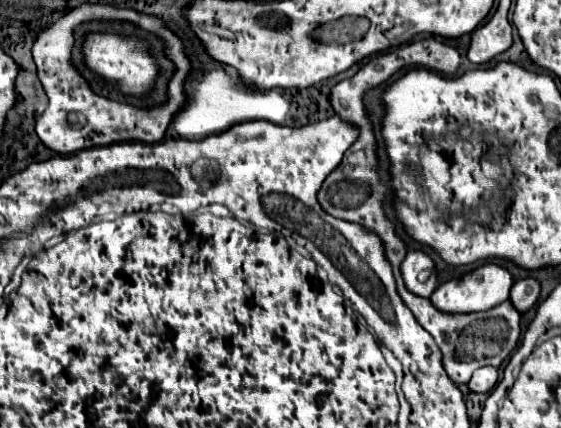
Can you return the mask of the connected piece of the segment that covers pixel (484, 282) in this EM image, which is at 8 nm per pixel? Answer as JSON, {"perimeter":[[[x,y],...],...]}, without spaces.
{"perimeter":[[[485,263],[473,273],[463,275],[461,279],[451,279],[441,283],[433,291],[429,301],[433,307],[437,307],[443,313],[479,313],[479,311],[489,311],[501,305],[503,301],[507,301],[511,285],[513,285],[513,277],[509,275],[509,271],[505,271],[497,263]]]}

